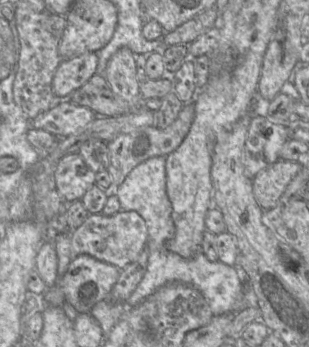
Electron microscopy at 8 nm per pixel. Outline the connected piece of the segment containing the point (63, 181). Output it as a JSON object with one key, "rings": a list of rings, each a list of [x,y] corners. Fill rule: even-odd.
{"rings":[[[78,153],[64,156],[56,165],[55,186],[66,203],[81,200],[95,184],[96,173]]]}

